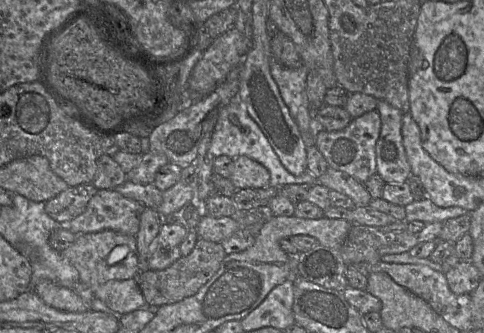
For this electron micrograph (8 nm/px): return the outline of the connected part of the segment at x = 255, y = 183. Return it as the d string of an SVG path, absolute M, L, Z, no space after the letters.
M237 156L233 158L230 181L239 189L258 189L270 186L270 174L259 162L247 157Z

